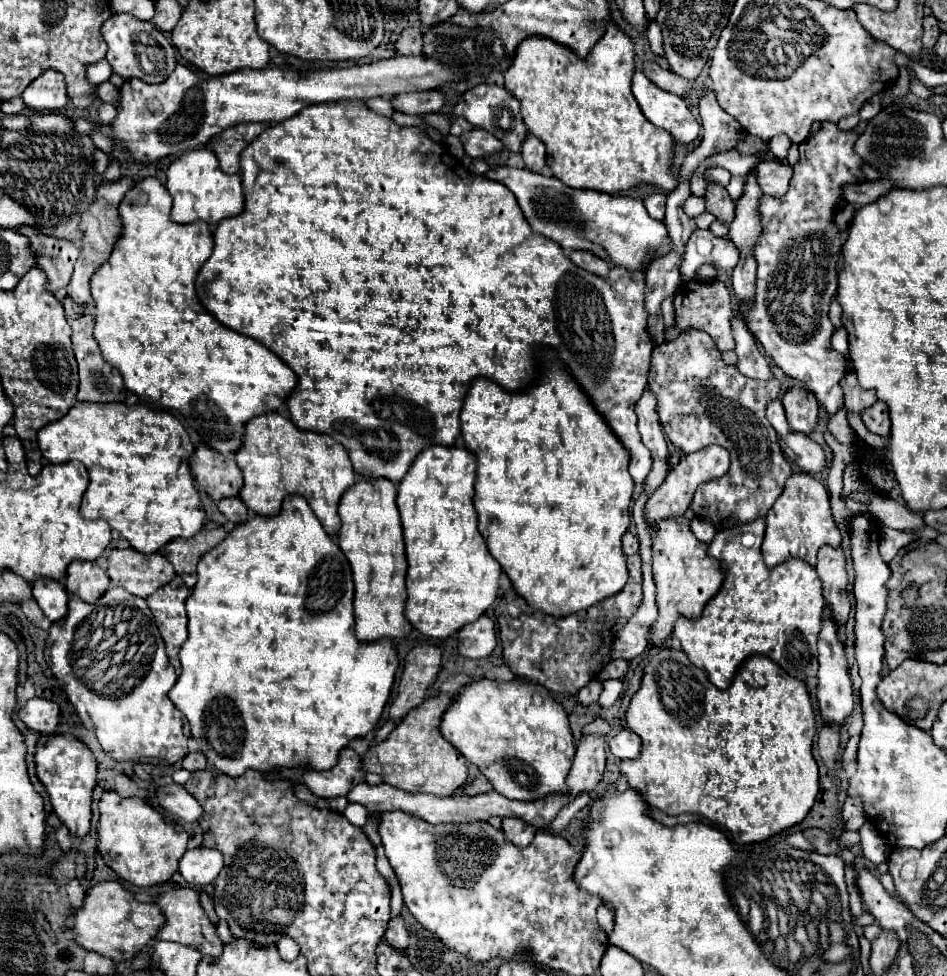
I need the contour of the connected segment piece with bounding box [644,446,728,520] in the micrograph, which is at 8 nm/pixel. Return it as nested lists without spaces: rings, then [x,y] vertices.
[[[708,446],[708,448],[700,450],[700,452],[684,454],[682,460],[678,462],[678,466],[670,470],[670,474],[666,476],[662,486],[646,502],[646,506],[644,506],[646,518],[648,520],[662,520],[662,518],[680,518],[680,516],[684,516],[684,512],[688,510],[688,506],[692,502],[694,490],[702,482],[708,482],[712,478],[722,476],[726,470],[728,470],[728,450],[722,448],[722,446]]]

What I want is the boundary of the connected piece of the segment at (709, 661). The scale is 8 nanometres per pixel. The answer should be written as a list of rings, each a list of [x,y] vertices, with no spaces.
[[[764,518],[717,532],[708,554],[726,566],[726,580],[718,594],[704,606],[698,622],[678,618],[674,636],[696,668],[704,668],[708,680],[724,690],[750,656],[766,656],[796,680],[816,676],[816,640],[822,628],[824,596],[816,570],[804,560],[790,560],[778,568],[768,568],[760,554],[764,538]]]

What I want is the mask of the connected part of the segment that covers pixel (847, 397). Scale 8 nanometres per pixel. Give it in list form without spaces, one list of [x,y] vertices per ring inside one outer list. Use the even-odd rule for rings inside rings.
[[[848,372],[842,378],[840,386],[842,386],[842,392],[844,392],[844,404],[846,404],[848,412],[860,412],[860,410],[864,410],[864,408],[868,408],[868,406],[878,402],[874,390],[860,388],[858,378],[856,378],[854,372]]]

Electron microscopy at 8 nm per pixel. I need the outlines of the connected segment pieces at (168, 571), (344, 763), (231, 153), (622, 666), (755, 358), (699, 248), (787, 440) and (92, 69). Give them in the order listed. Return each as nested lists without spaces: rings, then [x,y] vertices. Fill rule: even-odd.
[[[116,548],[108,556],[108,576],[114,586],[122,586],[134,596],[148,598],[160,586],[166,586],[176,572],[170,560],[160,552],[148,556],[134,548]]]
[[[344,748],[338,764],[330,770],[316,772],[308,770],[302,774],[304,784],[318,796],[318,798],[336,798],[346,796],[354,784],[364,782],[364,770],[362,770],[362,756],[356,754],[350,748]]]
[[[240,124],[226,128],[226,132],[210,140],[212,150],[216,152],[220,166],[226,174],[240,174],[240,154],[242,150],[270,124]]]
[[[612,660],[604,666],[604,670],[600,672],[598,680],[606,680],[606,678],[618,678],[622,680],[628,672],[628,660]]]
[[[736,310],[734,320],[732,320],[732,326],[734,326],[734,340],[736,340],[734,352],[738,354],[736,368],[744,376],[748,376],[748,378],[770,380],[772,378],[770,364],[768,364],[766,356],[760,352],[760,348],[758,348],[754,336],[750,334],[750,330],[746,326],[746,320],[744,320],[744,316],[742,316],[740,310]]]
[[[696,230],[686,244],[680,276],[682,280],[692,280],[702,264],[712,264],[718,270],[732,270],[739,260],[739,250],[730,238],[718,238],[710,230]]]
[[[790,432],[786,436],[778,436],[778,444],[784,456],[796,466],[800,466],[804,472],[816,474],[826,468],[824,450],[814,440],[810,440],[806,434]]]
[[[100,60],[100,62],[88,66],[88,80],[92,84],[102,84],[102,82],[110,80],[110,76],[112,76],[112,68],[110,68],[108,60]]]

